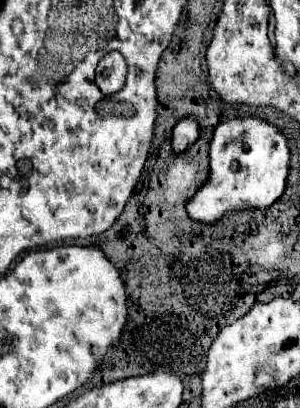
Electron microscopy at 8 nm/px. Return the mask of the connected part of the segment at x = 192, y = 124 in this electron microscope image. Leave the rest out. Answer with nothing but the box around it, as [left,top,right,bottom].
[172,117,200,151]

